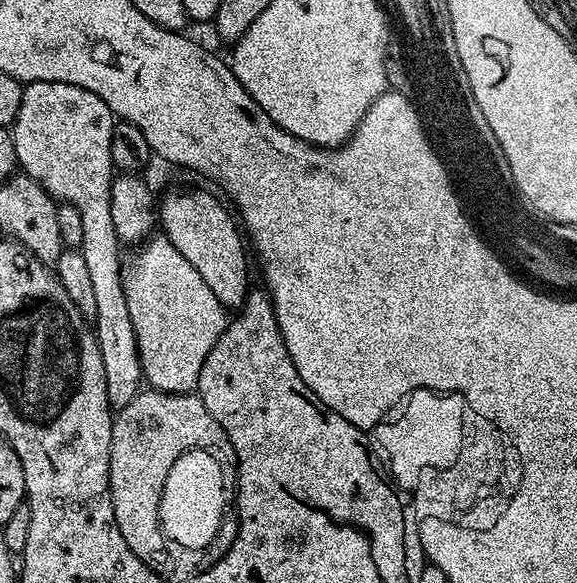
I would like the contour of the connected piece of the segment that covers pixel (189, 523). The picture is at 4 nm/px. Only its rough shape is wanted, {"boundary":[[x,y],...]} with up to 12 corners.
{"boundary":[[211,450],[185,453],[160,499],[171,544],[202,549],[226,505]]}

